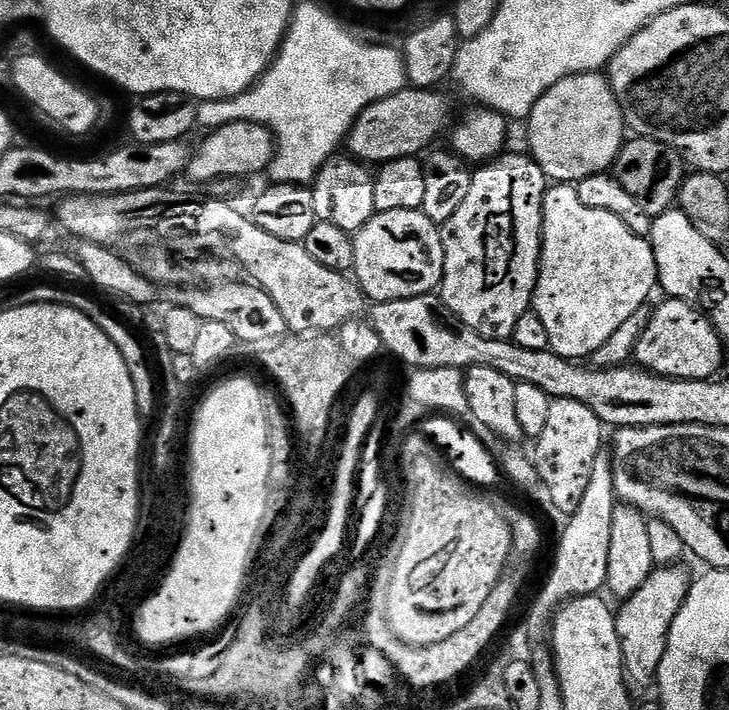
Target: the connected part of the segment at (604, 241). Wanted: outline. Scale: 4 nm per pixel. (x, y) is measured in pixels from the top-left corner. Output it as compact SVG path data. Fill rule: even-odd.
M556 182L549 187L544 194L544 234L540 245L540 277L536 283L534 310L546 326L546 334L550 334L548 346L551 351L577 362L591 358L598 346L602 346L602 342L606 342L606 338L610 338L610 334L614 334L630 314L649 303L647 300L657 288L654 250L645 237L634 234L622 218L614 218L614 214L606 210L585 206L572 184Z

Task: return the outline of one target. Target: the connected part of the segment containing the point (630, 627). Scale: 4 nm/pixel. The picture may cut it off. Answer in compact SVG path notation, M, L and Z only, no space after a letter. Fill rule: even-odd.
M684 566L653 567L650 578L646 578L646 582L631 598L623 601L616 612L616 629L618 642L622 646L624 674L633 685L651 685L662 666L670 626L674 618L678 618L678 610L682 610L688 591L692 589L693 577L688 576L687 570L680 567Z

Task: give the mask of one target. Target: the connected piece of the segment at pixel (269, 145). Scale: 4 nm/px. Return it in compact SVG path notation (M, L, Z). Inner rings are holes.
M234 122L209 131L205 136L208 137L201 142L200 149L191 153L186 169L186 176L197 180L201 186L207 186L223 176L249 178L271 169L272 160L276 156L276 137L261 124Z

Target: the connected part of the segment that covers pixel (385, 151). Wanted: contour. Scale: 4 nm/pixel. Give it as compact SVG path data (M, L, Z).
M405 86L398 94L390 94L390 98L382 98L371 104L356 119L356 125L348 133L346 148L355 159L368 166L379 166L407 156L419 157L435 145L432 143L444 131L449 131L453 123L451 120L452 104L440 90Z

